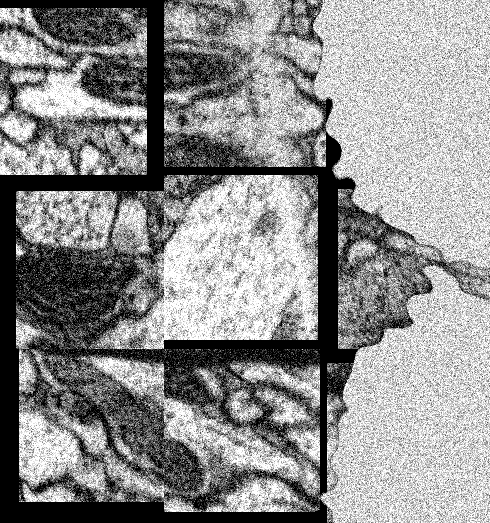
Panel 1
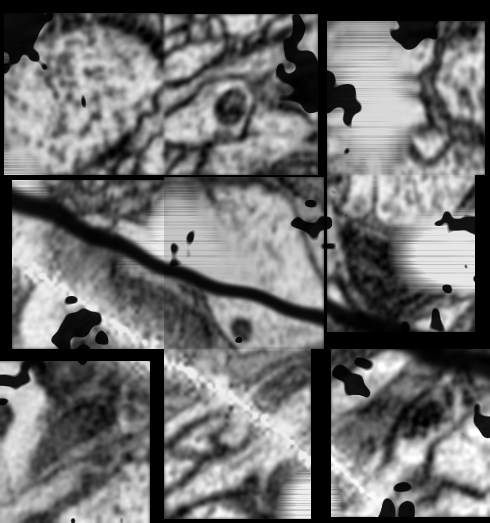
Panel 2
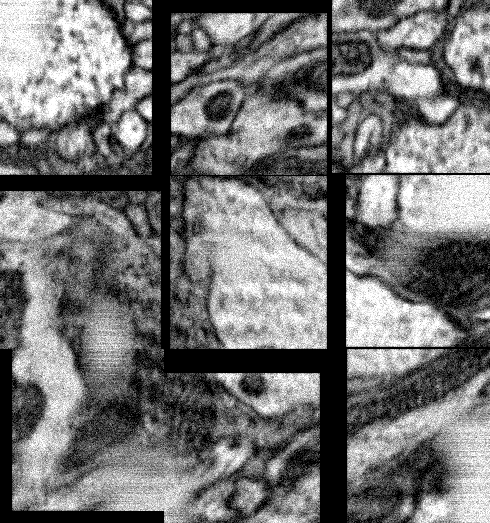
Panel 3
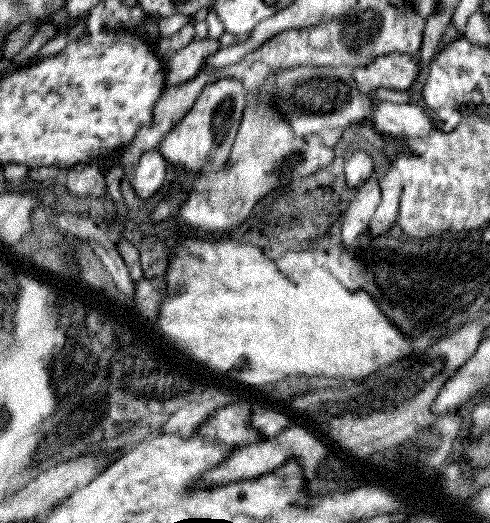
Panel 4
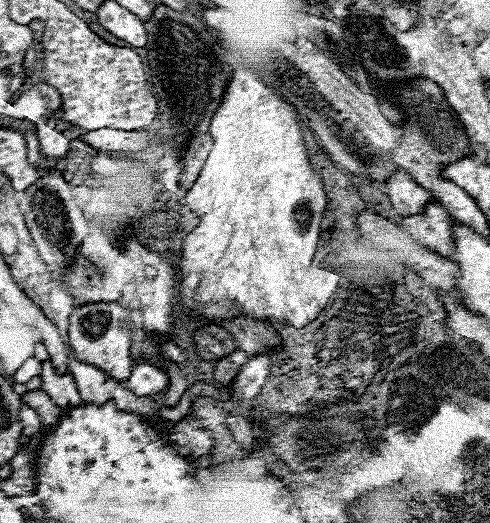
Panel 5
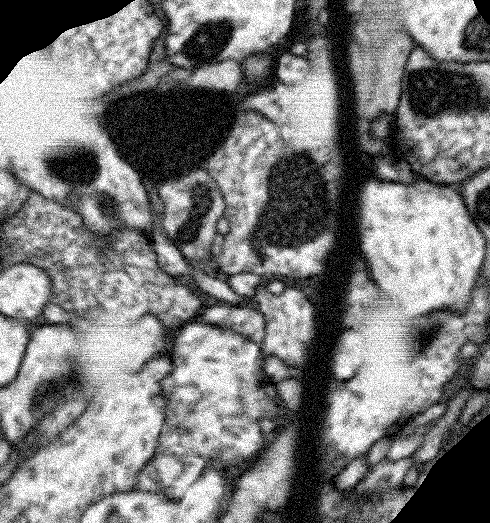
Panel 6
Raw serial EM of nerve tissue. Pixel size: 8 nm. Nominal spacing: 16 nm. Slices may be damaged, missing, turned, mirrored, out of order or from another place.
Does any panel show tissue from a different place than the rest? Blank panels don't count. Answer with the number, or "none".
6

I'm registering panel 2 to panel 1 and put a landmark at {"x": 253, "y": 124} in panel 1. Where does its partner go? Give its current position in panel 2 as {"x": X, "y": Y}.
{"x": 243, "y": 145}

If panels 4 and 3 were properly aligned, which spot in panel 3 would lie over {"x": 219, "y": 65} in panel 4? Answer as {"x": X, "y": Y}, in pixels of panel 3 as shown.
{"x": 209, "y": 71}

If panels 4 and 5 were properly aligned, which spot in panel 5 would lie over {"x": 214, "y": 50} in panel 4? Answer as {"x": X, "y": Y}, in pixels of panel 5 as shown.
{"x": 51, "y": 361}

